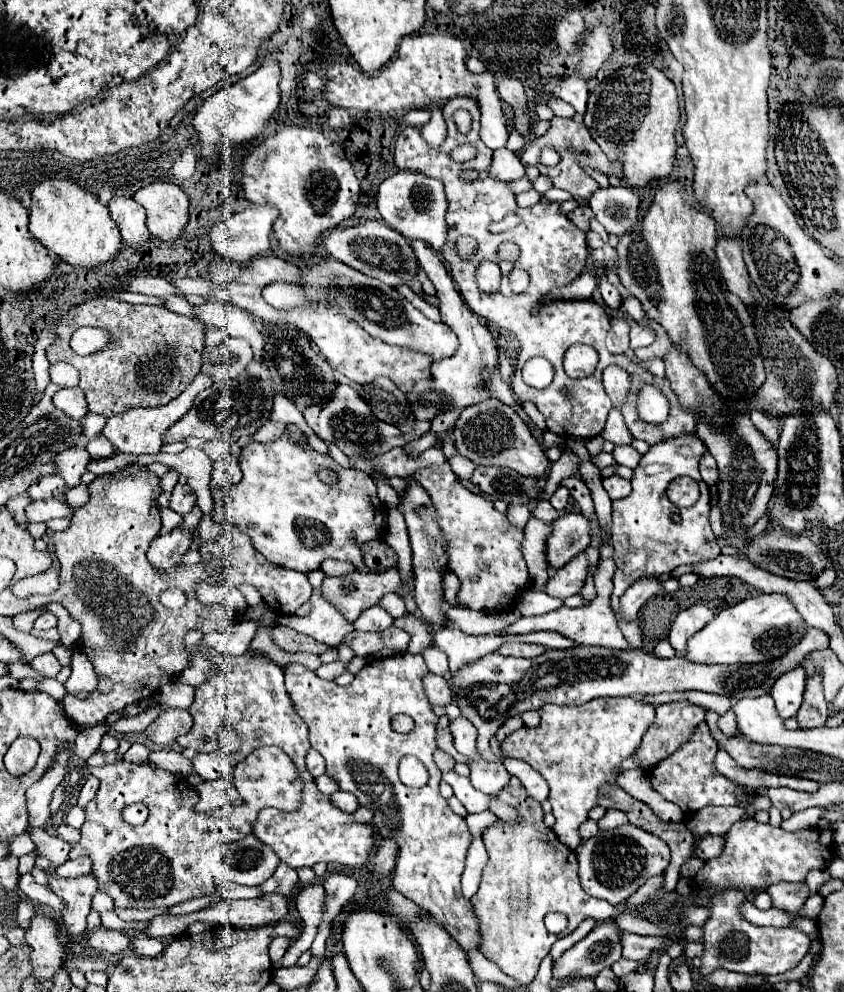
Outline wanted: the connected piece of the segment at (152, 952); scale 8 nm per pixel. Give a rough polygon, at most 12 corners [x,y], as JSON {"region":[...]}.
{"region":[[143,934],[133,936],[139,956],[159,956],[163,944]]}

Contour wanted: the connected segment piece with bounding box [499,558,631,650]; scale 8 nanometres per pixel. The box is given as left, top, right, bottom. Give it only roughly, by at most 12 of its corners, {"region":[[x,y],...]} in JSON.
{"region":[[615,560],[595,570],[583,608],[523,616],[499,634],[555,630],[585,646],[631,650],[611,610]]}

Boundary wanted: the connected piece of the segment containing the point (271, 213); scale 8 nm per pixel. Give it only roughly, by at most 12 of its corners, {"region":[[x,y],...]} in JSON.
{"region":[[275,206],[223,218],[209,234],[223,258],[245,264],[271,244]]}

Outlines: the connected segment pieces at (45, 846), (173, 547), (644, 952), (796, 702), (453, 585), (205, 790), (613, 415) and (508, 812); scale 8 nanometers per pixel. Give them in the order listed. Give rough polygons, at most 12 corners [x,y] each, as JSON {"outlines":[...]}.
{"outlines":[[[31,828],[37,856],[53,868],[67,862],[69,842]],[[175,528],[151,542],[147,560],[159,572],[181,564],[189,530]],[[623,932],[623,958],[639,962],[663,950],[667,938]],[[807,672],[783,674],[771,690],[781,718],[797,714]],[[453,572],[443,574],[443,596],[451,606],[459,592],[459,580]],[[211,780],[195,786],[201,810],[227,804],[225,782]],[[619,406],[607,416],[601,434],[613,444],[631,444],[631,432],[623,422]],[[491,798],[489,810],[497,818],[513,822],[517,816],[511,806]]]}

